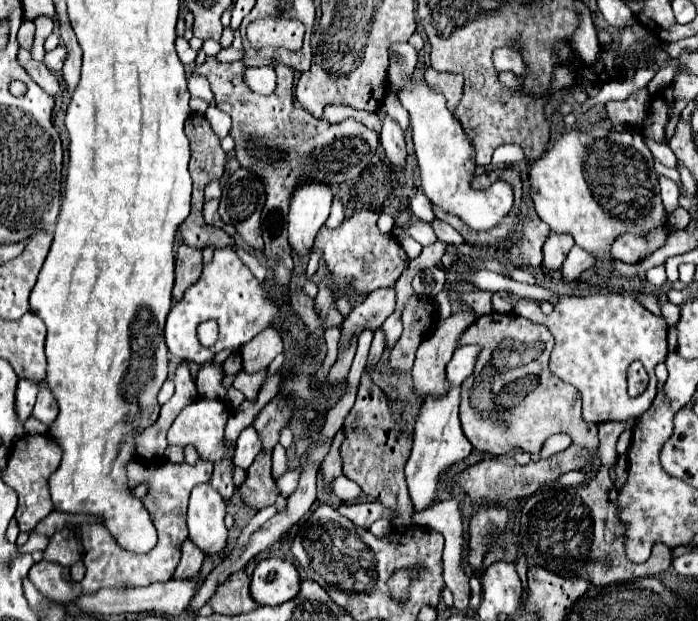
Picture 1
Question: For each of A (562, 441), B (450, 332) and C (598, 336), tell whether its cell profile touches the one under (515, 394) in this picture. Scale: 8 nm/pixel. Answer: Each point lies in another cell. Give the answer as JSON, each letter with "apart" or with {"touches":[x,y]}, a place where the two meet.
{"A":{"touches":[555,434]},"B":{"touches":[464,330]},"C":{"touches":[550,369]}}

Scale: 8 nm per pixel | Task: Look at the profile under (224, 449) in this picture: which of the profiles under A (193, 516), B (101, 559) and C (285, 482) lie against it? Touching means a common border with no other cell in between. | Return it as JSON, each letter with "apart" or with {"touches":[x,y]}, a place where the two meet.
{"A":"apart","B":{"touches":[207,460]},"C":"apart"}

